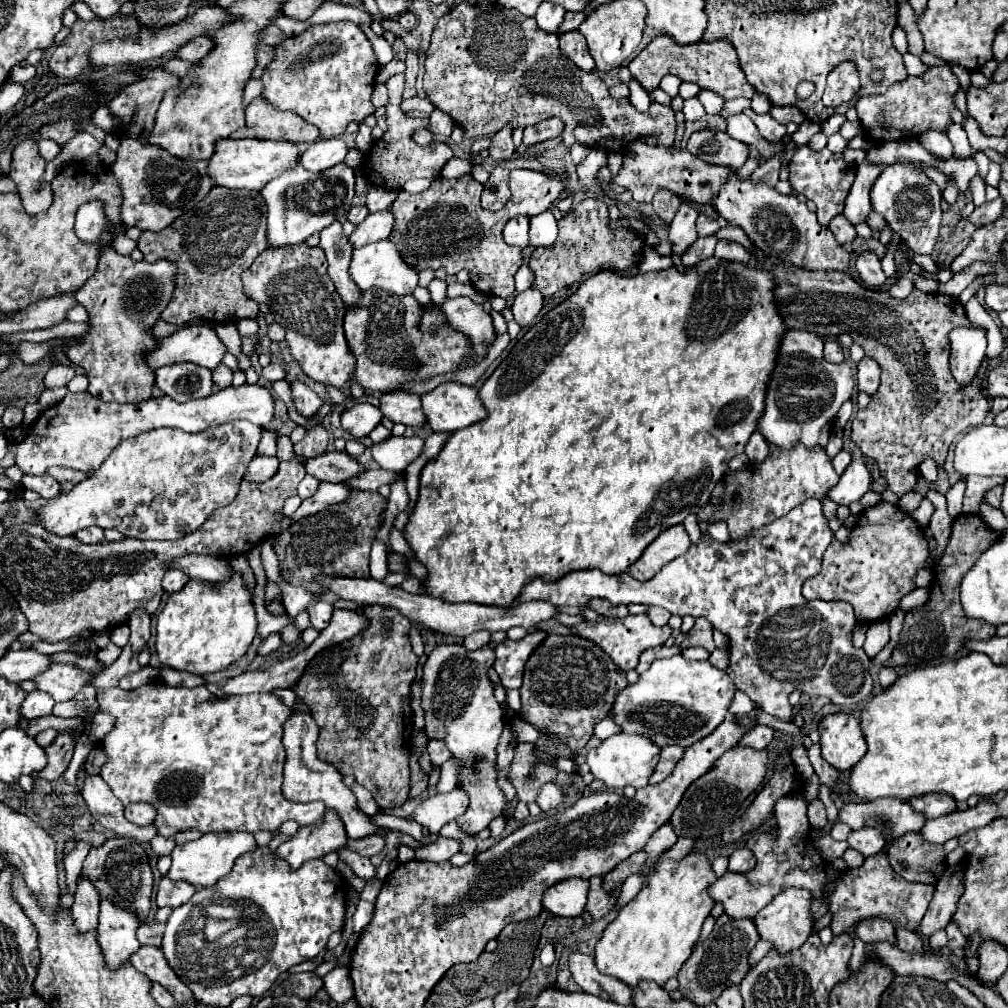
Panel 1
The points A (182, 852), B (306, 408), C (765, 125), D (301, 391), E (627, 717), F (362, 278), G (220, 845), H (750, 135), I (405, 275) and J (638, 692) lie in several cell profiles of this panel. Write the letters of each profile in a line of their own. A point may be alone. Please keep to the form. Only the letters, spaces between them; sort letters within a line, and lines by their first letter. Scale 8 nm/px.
A G
B D
C
E J
F I
H

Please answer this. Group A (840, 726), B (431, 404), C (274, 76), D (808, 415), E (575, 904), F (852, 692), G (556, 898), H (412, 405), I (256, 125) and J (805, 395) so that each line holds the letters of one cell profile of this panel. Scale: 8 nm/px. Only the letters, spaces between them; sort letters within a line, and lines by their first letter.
A
B
C
D J
E G
F
H
I

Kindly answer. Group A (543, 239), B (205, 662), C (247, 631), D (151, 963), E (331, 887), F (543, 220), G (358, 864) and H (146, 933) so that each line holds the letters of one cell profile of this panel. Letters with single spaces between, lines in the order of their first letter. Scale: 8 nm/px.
A F
B C
D
E
G
H

